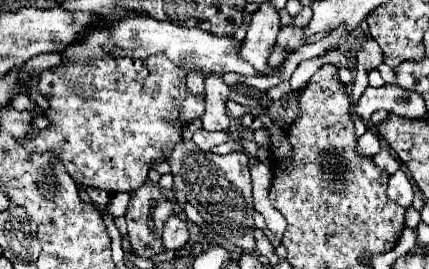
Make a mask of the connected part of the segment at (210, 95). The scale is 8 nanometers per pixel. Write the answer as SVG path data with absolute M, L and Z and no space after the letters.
M206 77L206 111L202 115L202 127L206 131L226 131L230 117L226 111L226 101L230 99L232 89L222 81L222 77Z

